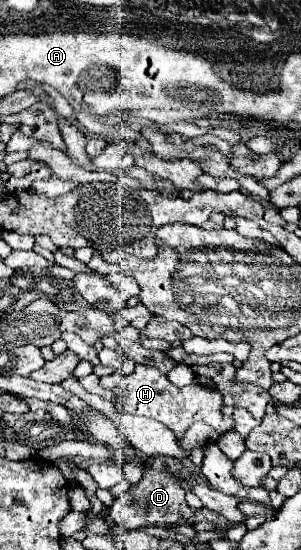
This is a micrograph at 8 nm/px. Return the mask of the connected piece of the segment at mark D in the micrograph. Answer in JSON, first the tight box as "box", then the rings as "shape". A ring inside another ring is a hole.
{"box":[110,455,230,531],"shape":[[[152,455],[144,459],[144,475],[142,479],[132,485],[126,493],[114,499],[114,505],[110,507],[110,517],[120,529],[140,529],[148,525],[164,527],[164,525],[192,525],[196,521],[208,521],[214,525],[216,531],[226,531],[230,523],[216,511],[212,509],[192,509],[186,503],[186,489],[180,481],[180,471],[182,471],[182,461],[178,457],[168,457],[168,455]]]}

